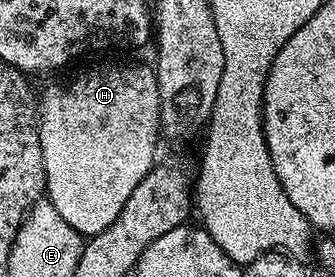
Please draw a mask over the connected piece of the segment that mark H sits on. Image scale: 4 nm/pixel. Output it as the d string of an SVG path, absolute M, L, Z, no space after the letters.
M112 64L109 68L92 68L89 72L80 72L73 80L65 84L52 84L38 96L38 127L40 129L40 145L42 146L42 162L44 163L44 187L46 198L58 210L62 218L66 220L81 234L95 234L106 230L118 218L126 198L134 194L134 186L146 178L146 174L157 163L156 143L162 140L162 129L160 126L160 95L158 94L158 82L156 81L156 69L144 64Z

